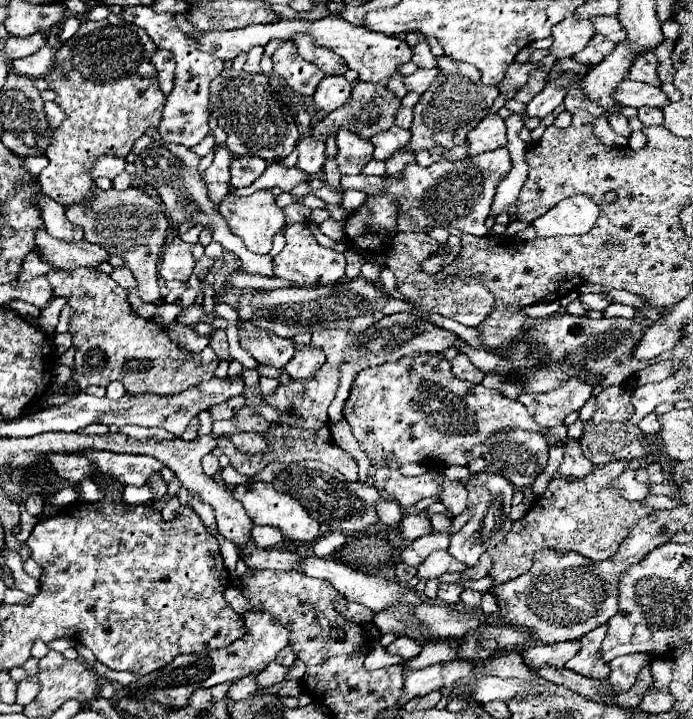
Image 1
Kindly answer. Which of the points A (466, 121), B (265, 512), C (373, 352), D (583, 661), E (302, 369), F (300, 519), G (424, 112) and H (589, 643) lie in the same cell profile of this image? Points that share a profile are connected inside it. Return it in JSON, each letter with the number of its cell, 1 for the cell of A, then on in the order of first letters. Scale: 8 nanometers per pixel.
{"A":1,"B":2,"C":3,"D":4,"E":5,"F":2,"G":1,"H":4}

